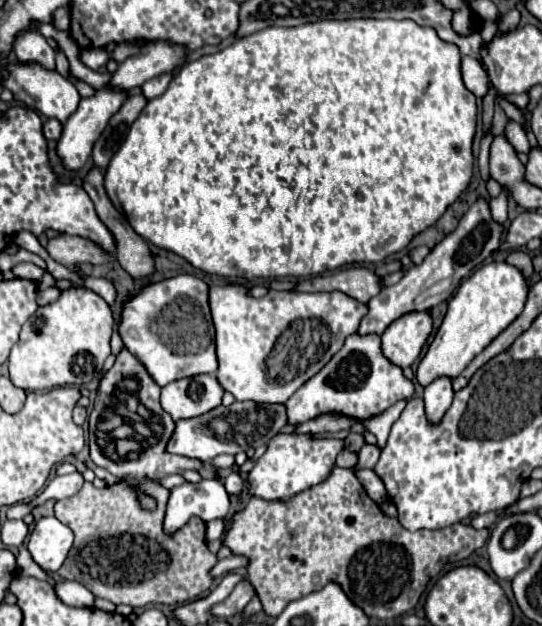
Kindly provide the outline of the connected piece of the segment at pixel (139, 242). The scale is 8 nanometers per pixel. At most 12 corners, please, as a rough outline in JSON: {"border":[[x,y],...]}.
{"border":[[97,166],[83,190],[117,242],[117,262],[133,280],[153,276],[155,256],[113,208]]}

